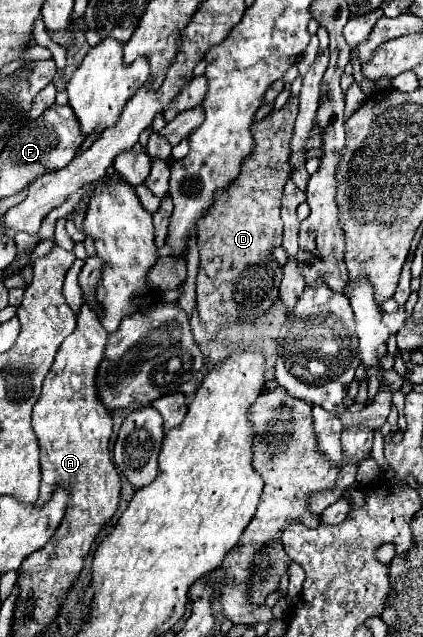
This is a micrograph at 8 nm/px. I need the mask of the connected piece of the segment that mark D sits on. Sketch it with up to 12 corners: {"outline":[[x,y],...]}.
{"outline":[[298,97],[198,221],[210,341],[278,299]]}

